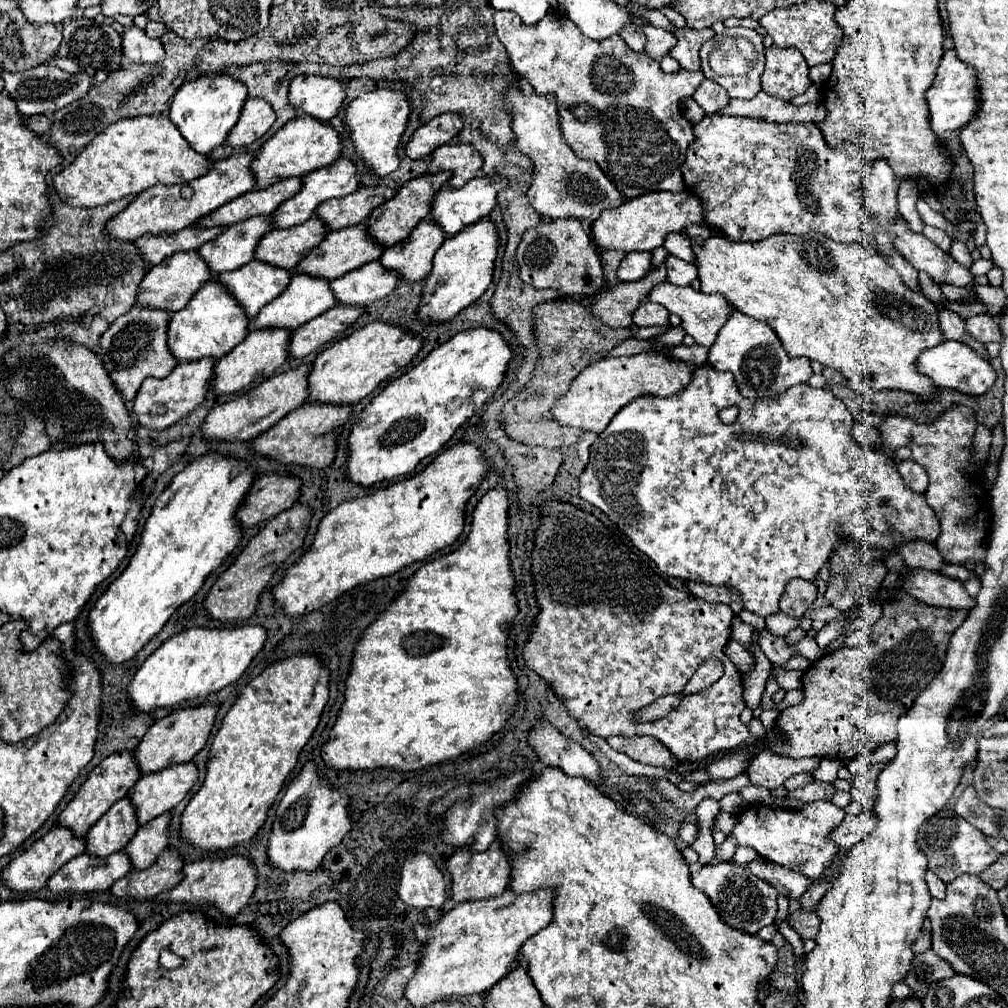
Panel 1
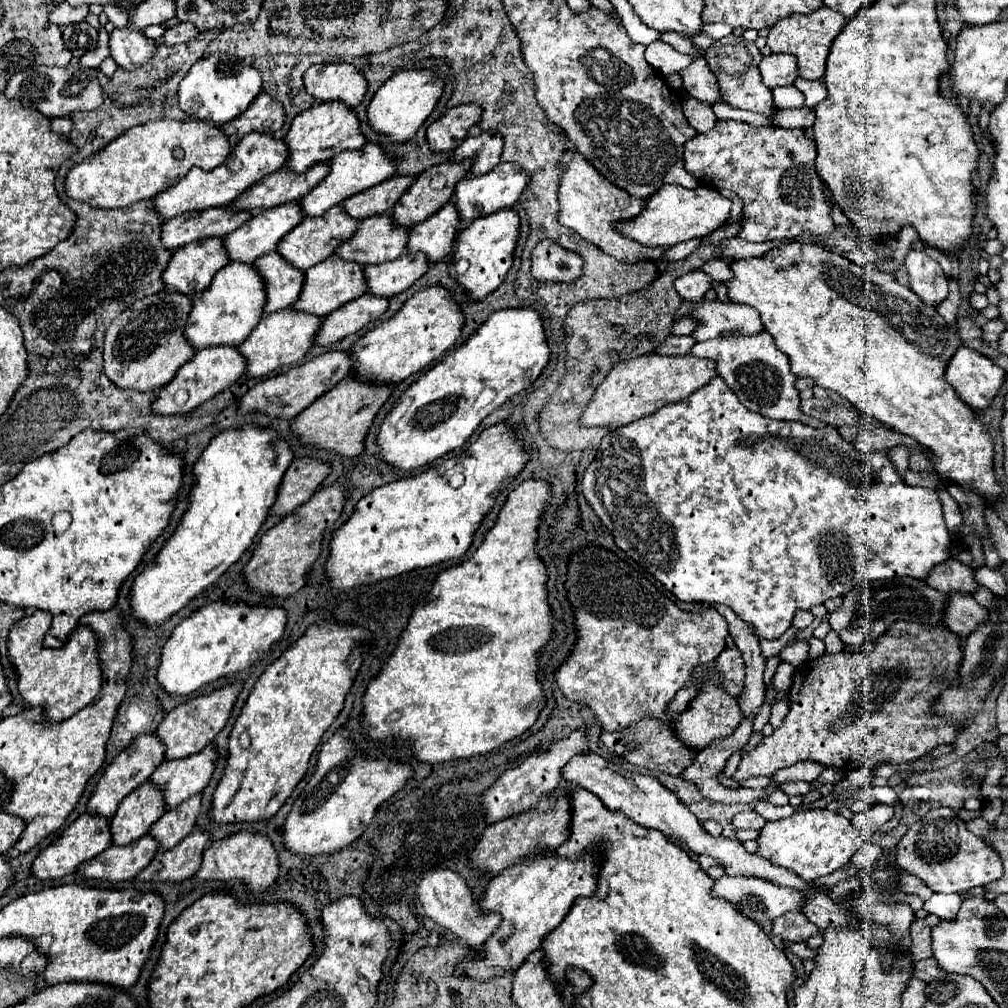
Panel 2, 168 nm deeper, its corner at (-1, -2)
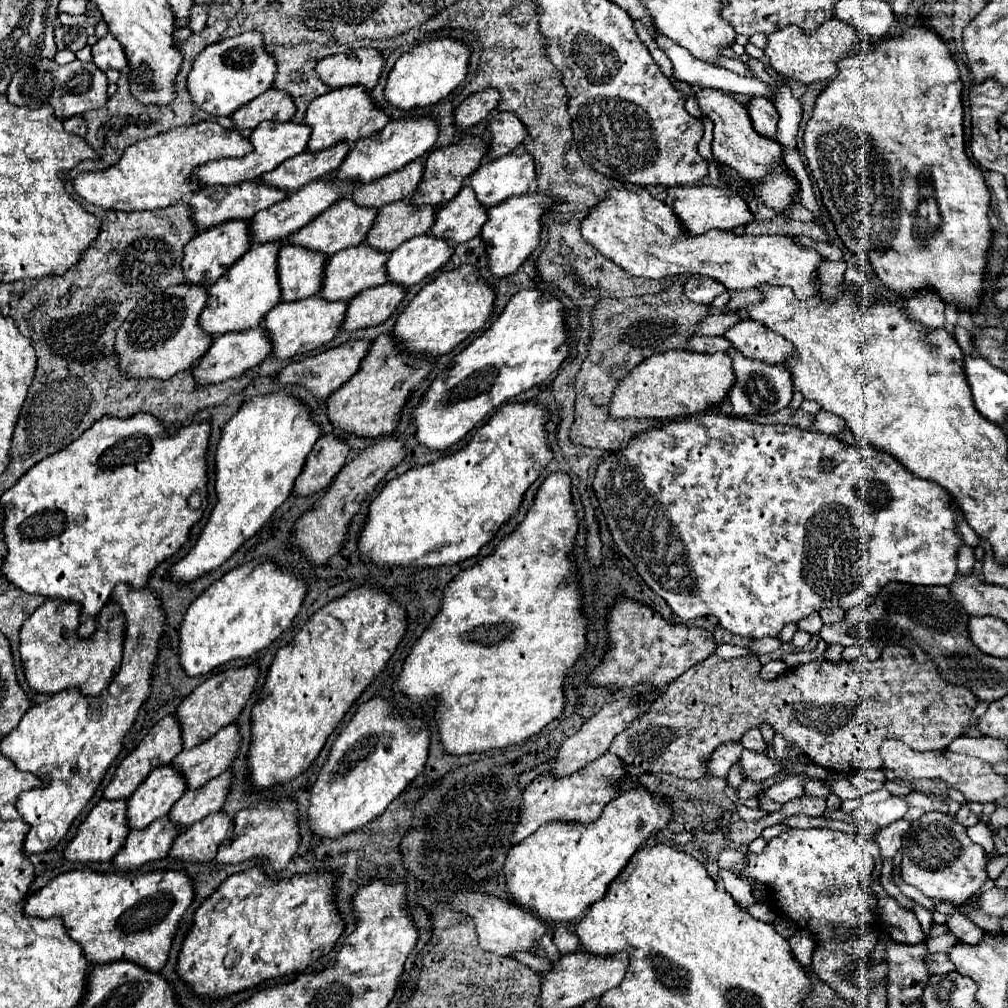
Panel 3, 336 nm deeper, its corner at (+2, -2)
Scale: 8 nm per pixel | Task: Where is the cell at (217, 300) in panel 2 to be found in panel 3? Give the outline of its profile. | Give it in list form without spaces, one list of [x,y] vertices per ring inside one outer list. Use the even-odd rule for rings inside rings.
[[[285,241],[265,243],[251,247],[227,273],[223,273],[209,287],[209,301],[203,309],[199,323],[211,335],[223,335],[229,331],[245,331],[255,325],[261,325],[265,315],[281,301],[279,277],[277,277],[277,253]]]

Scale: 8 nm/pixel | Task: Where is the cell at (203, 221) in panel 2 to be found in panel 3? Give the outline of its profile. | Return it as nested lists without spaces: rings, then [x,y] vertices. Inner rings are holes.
[[[243,181],[233,185],[215,185],[215,187],[203,187],[199,189],[191,199],[191,211],[193,211],[193,221],[197,223],[199,231],[205,231],[209,227],[215,227],[219,223],[225,223],[229,219],[251,219],[261,209],[267,209],[275,205],[277,201],[283,201],[287,195],[283,191],[275,191],[275,187],[263,187],[263,183],[257,181]]]

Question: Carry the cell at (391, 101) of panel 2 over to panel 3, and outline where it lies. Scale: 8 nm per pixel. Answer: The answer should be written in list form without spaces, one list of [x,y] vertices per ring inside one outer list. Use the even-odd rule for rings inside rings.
[[[449,37],[429,39],[401,55],[393,71],[389,73],[385,97],[389,103],[397,105],[403,111],[433,105],[445,99],[465,79],[469,59],[471,59],[471,47],[467,43],[459,39],[449,39]]]

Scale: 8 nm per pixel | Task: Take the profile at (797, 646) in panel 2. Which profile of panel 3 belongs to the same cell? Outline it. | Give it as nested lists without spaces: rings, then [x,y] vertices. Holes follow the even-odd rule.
[[[771,661],[771,663],[761,667],[761,677],[763,679],[775,679],[781,673],[785,673],[785,669],[787,669],[787,665],[783,661]]]

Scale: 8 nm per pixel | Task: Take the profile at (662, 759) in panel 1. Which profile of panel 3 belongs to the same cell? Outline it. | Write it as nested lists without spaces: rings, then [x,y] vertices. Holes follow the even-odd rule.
[[[899,645],[885,647],[875,661],[815,661],[793,667],[773,681],[763,681],[759,669],[761,663],[753,653],[737,659],[719,659],[715,653],[709,655],[675,679],[645,715],[613,739],[609,749],[627,765],[635,765],[647,773],[669,773],[694,780],[707,769],[707,761],[717,747],[729,741],[741,741],[749,727],[767,723],[775,733],[781,733],[785,741],[795,743],[815,765],[833,773],[845,773],[845,765],[853,771],[881,767],[879,747],[885,739],[899,739],[915,751],[947,749],[953,739],[965,733],[973,707],[979,703],[965,687],[947,683],[933,663],[917,663],[911,659],[911,653]]]

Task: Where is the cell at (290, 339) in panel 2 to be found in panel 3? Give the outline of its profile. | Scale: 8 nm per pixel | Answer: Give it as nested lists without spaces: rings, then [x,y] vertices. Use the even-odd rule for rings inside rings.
[[[319,295],[301,299],[301,301],[291,301],[291,303],[281,301],[277,307],[273,307],[267,313],[263,321],[263,327],[273,341],[273,355],[279,359],[289,359],[295,355],[311,353],[327,345],[339,333],[341,323],[345,319],[345,311],[347,311],[345,301],[327,301]]]

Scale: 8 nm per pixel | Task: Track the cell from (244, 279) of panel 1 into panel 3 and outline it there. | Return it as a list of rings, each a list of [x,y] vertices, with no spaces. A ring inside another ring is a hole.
[[[287,243],[279,251],[279,283],[283,301],[313,297],[323,287],[327,255]]]

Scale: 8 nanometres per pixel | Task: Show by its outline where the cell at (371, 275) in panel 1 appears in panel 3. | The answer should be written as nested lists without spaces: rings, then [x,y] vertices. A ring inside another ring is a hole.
[[[431,233],[413,237],[389,255],[389,281],[411,287],[441,269],[451,255],[453,245],[449,245],[445,239],[435,239]]]

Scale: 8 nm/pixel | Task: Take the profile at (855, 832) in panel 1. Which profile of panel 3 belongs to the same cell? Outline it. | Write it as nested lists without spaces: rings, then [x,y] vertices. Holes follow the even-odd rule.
[[[889,797],[887,803],[877,805],[877,827],[887,827],[889,823],[901,819],[905,815],[907,807],[905,801],[899,797]]]

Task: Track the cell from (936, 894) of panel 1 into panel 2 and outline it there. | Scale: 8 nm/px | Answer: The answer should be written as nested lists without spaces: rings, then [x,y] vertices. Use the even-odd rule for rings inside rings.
[[[932,893],[932,897],[924,903],[924,909],[928,913],[938,915],[940,919],[954,919],[958,909],[960,909],[962,897],[960,895],[942,895],[942,893]]]

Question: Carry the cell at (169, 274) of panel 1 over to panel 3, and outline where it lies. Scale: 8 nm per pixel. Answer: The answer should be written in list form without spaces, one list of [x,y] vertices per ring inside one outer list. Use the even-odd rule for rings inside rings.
[[[231,219],[231,223],[221,223],[219,227],[211,227],[211,231],[199,231],[187,245],[183,257],[183,273],[187,283],[201,283],[205,287],[213,285],[235,261],[239,261],[251,247],[251,239],[247,239],[247,219]]]

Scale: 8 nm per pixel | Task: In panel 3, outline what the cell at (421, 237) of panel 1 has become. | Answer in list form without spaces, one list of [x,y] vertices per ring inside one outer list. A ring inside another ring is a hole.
[[[465,185],[455,199],[437,211],[431,233],[449,243],[465,243],[481,233],[485,221],[487,209],[479,203],[475,191],[471,191],[471,185]]]

